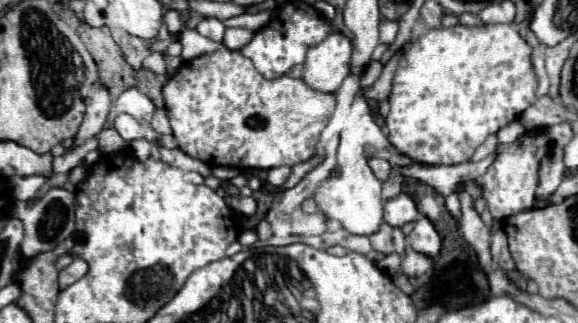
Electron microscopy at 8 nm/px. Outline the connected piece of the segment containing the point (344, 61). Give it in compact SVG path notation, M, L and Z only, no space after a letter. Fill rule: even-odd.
M331 33L323 43L311 47L303 63L303 81L323 93L335 93L349 75L351 41L343 33Z

